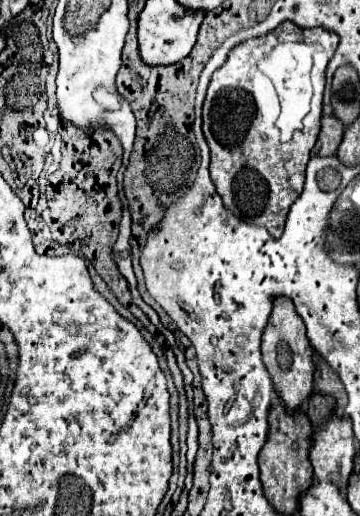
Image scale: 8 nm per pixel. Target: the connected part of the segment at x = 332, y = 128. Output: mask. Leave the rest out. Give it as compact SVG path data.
M334 115L322 117L322 131L312 149L312 155L318 155L318 157L334 155L342 141L342 135L344 135L344 125L338 123L338 119Z

